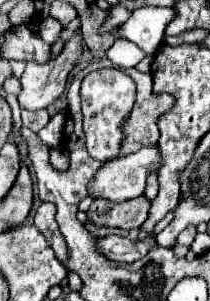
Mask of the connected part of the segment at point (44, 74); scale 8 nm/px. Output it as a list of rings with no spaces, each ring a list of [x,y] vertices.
[[[77,30],[65,42],[59,56],[43,64],[27,62],[25,72],[21,76],[23,92],[19,94],[19,106],[27,110],[39,110],[53,104],[65,92],[67,76],[81,56],[83,56],[83,34],[81,30]]]

